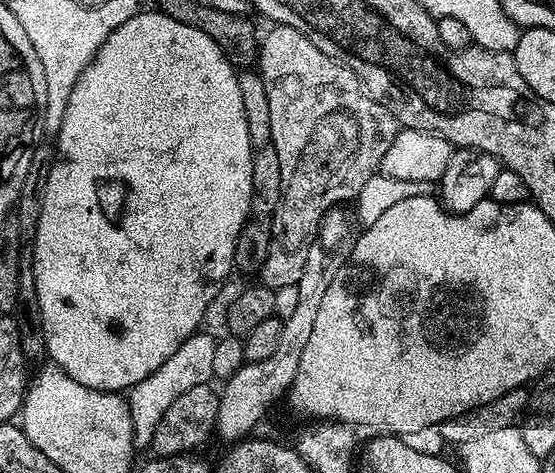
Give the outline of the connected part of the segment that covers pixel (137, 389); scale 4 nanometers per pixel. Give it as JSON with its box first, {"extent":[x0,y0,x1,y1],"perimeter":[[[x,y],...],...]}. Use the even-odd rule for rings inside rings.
{"extent":[126,333,216,449],"perimeter":[[[196,333],[189,336],[185,342],[179,346],[177,353],[161,365],[161,369],[153,369],[145,381],[141,381],[137,386],[130,388],[126,396],[127,404],[133,417],[133,433],[135,434],[136,448],[145,449],[151,447],[153,437],[157,433],[157,425],[161,417],[165,417],[165,409],[181,397],[181,393],[186,393],[188,389],[197,389],[197,385],[208,385],[212,382],[215,370],[213,369],[213,357],[215,356],[216,336]]]}

